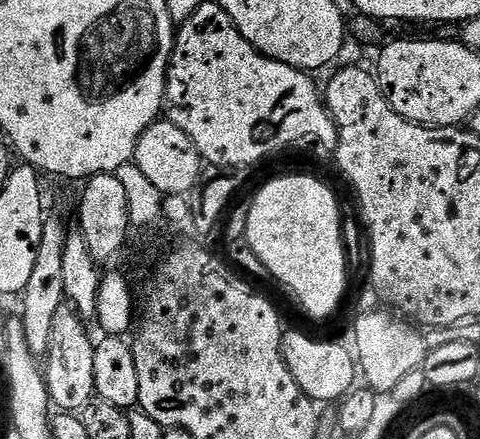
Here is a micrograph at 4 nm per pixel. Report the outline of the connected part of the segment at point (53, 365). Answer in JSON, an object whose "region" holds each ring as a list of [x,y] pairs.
{"region":[[[62,304],[59,312],[55,312],[55,321],[51,323],[51,344],[49,351],[43,356],[43,373],[45,386],[49,390],[49,401],[58,411],[79,412],[88,402],[92,402],[97,389],[95,388],[95,342],[89,339],[86,319],[75,312],[75,308]]]}

